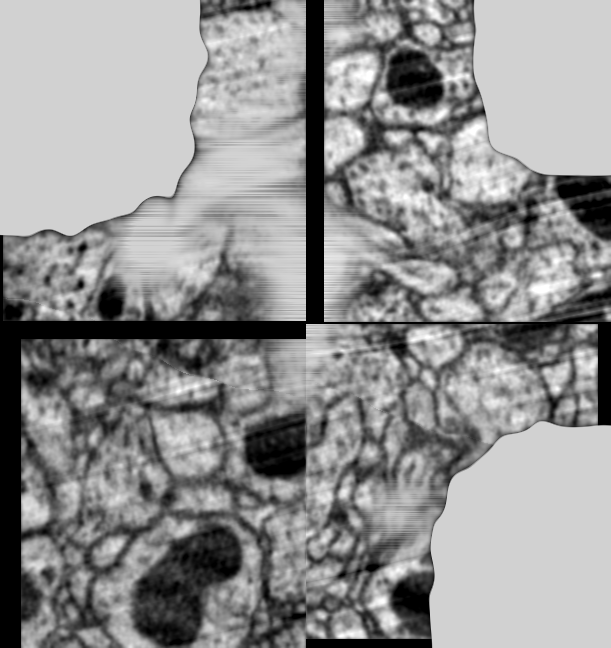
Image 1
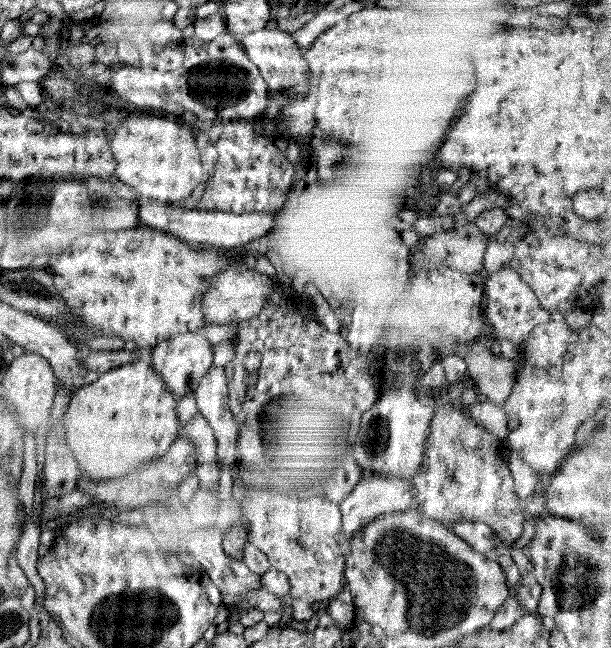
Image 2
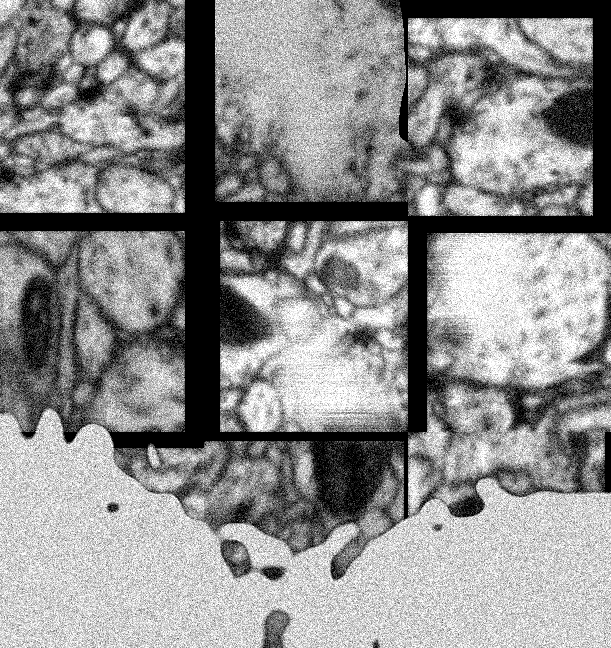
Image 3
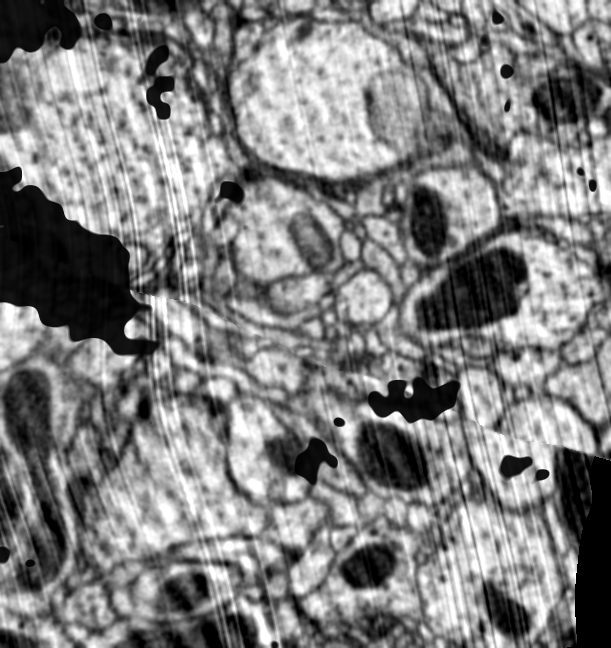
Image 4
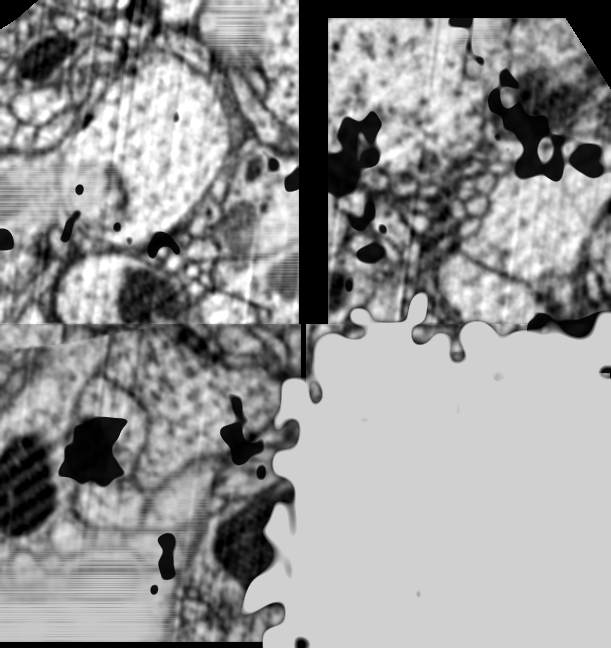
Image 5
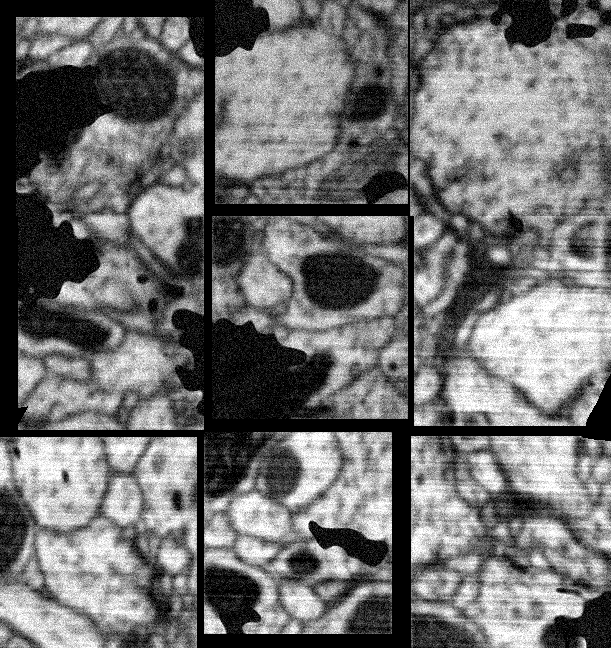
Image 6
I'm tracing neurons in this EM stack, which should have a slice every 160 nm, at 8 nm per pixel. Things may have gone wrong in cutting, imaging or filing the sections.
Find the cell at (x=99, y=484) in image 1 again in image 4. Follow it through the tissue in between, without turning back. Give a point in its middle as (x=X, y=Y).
(x=176, y=490)

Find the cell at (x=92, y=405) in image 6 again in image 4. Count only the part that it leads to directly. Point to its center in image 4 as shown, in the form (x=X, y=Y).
(x=580, y=385)

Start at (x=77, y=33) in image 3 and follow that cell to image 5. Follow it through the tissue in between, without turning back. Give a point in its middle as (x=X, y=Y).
(x=1, y=124)

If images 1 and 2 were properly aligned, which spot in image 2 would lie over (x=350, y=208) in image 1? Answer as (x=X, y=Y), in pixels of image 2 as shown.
(x=307, y=192)

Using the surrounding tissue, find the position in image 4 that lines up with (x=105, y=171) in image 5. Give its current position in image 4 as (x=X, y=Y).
(x=384, y=88)

